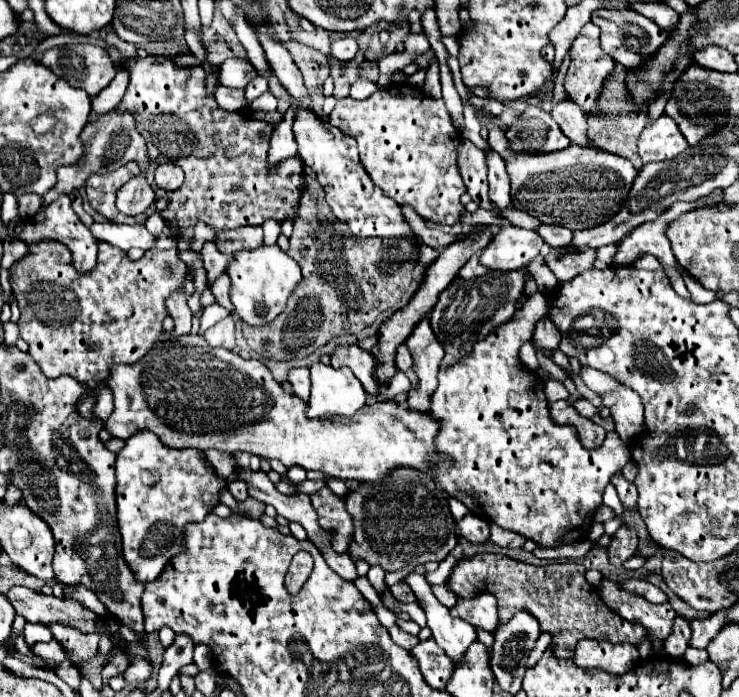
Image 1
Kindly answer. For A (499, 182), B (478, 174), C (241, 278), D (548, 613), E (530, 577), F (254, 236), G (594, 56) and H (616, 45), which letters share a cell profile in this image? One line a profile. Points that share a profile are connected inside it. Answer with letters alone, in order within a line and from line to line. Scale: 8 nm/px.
A
B
C
D E
F
G
H

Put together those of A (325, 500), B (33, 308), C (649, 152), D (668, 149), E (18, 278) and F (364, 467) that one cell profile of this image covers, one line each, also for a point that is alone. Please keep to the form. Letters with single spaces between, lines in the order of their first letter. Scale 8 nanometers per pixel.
A
B E
C D
F

